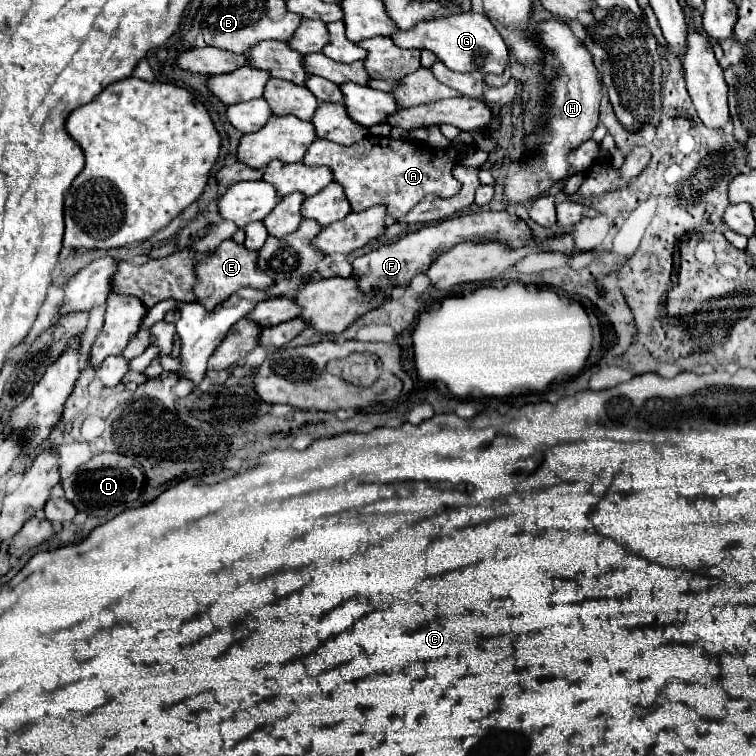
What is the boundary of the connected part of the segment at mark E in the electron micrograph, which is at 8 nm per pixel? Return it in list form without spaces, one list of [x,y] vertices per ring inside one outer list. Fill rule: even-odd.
[[[224,240],[216,250],[214,254],[202,262],[198,268],[196,268],[196,274],[198,274],[198,284],[194,288],[196,296],[198,296],[198,302],[204,304],[206,308],[212,308],[224,300],[228,300],[236,290],[240,288],[256,288],[256,290],[266,290],[268,286],[274,284],[274,280],[262,272],[258,268],[258,252],[250,252],[246,250],[244,246],[236,244],[234,240]]]

